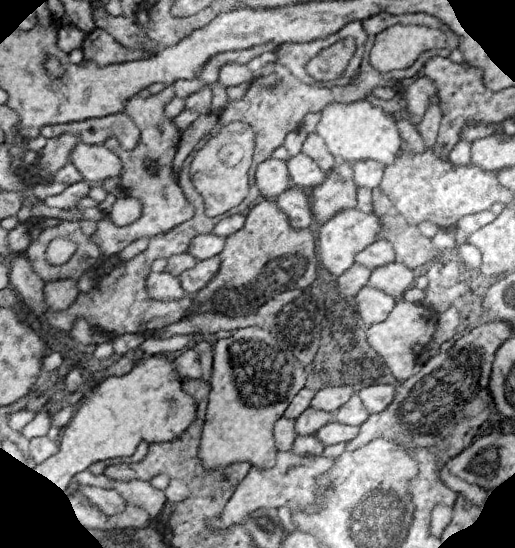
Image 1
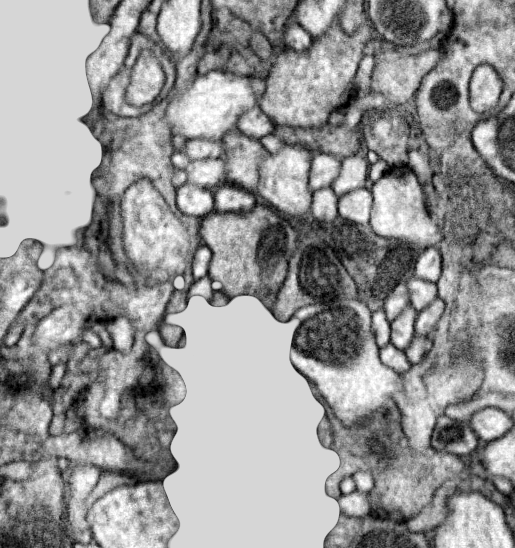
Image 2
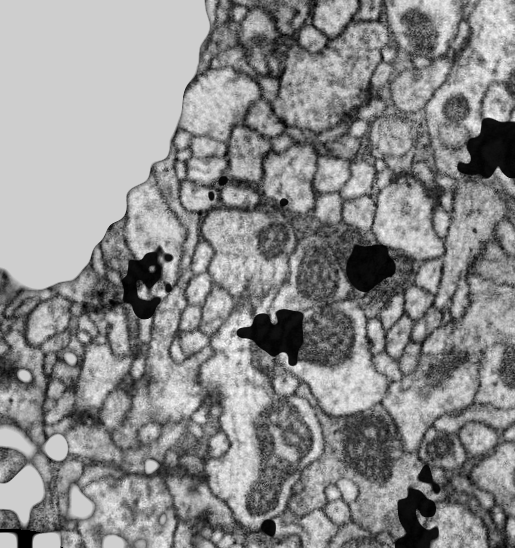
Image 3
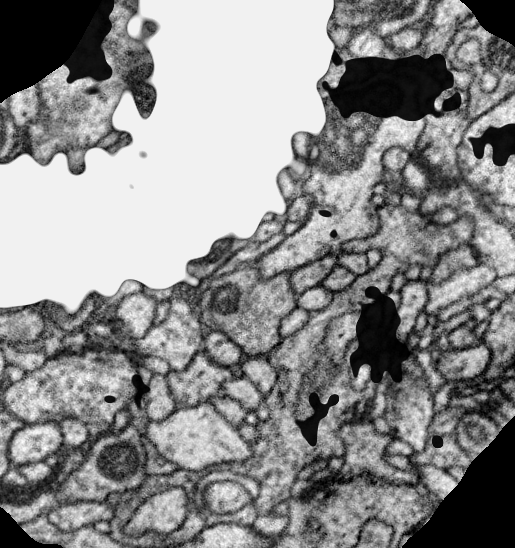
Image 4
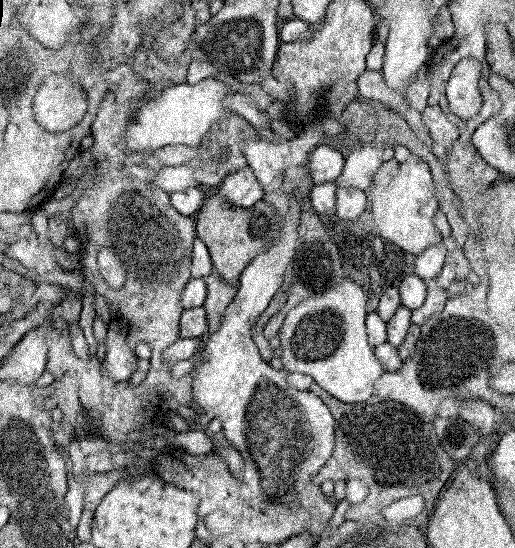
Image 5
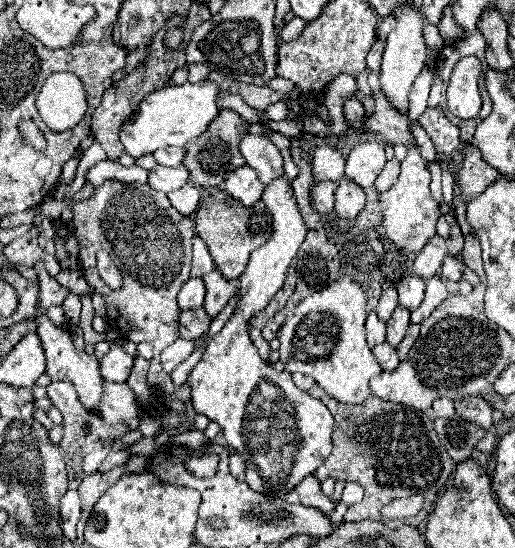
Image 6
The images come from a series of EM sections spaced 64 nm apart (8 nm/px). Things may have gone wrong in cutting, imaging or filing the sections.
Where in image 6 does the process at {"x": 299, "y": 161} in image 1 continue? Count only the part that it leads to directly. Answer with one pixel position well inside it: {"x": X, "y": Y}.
{"x": 164, "y": 180}

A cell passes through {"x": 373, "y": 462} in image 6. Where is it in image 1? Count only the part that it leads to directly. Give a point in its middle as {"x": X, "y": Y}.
{"x": 182, "y": 525}

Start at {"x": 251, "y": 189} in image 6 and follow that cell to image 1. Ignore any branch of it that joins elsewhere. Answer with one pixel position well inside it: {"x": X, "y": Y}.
{"x": 294, "y": 205}

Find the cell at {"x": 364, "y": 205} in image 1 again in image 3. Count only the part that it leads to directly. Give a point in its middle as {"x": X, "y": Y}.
{"x": 283, "y": 142}

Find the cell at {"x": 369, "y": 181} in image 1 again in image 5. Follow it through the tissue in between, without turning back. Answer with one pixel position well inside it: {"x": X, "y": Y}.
{"x": 237, "y": 103}

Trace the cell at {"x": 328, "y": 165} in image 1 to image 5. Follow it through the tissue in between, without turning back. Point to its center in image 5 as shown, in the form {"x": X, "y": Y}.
{"x": 171, "y": 156}

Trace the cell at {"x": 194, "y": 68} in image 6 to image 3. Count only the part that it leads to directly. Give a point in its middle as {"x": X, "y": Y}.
{"x": 233, "y": 57}

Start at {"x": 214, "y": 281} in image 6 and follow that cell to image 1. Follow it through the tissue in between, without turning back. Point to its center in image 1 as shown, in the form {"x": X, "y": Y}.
{"x": 192, "y": 281}

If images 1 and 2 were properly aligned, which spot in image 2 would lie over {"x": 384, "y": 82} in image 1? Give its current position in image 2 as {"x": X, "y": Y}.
{"x": 197, "y": 52}

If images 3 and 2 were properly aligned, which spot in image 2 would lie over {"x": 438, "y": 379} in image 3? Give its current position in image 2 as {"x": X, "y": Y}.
{"x": 445, "y": 367}

